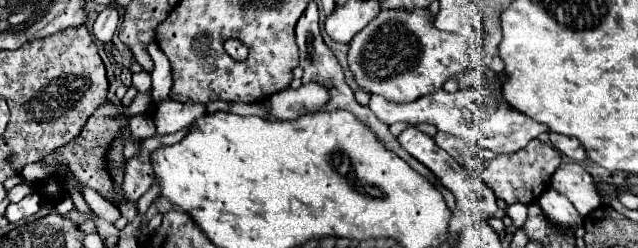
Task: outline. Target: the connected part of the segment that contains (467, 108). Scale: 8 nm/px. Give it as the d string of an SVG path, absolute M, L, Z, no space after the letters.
M482 83L472 89L458 89L456 93L446 93L440 89L438 93L426 95L418 101L404 103L404 105L390 103L390 101L382 99L380 95L370 95L368 107L386 125L392 125L398 121L404 121L408 125L430 123L438 131L452 133L464 141L480 139L480 147L486 147L496 153L514 153L514 151L522 149L530 139L534 139L546 131L546 125L536 123L534 119L518 113L516 109L510 109L502 99L496 99L494 93L490 91L488 83Z

